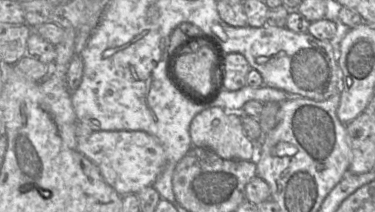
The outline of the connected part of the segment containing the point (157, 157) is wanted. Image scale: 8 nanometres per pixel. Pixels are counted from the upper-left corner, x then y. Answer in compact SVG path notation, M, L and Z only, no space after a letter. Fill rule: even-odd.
M93 131L85 141L78 142L78 150L98 167L104 180L120 196L137 194L141 189L152 186L166 163L165 151L160 142L144 131Z

